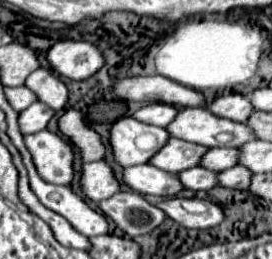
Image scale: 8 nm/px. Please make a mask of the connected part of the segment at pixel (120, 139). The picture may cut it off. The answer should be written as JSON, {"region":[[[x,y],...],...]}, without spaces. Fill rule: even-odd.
{"region":[[[132,116],[116,120],[110,128],[110,146],[118,166],[146,164],[168,140],[168,132],[160,126],[136,122]]]}

